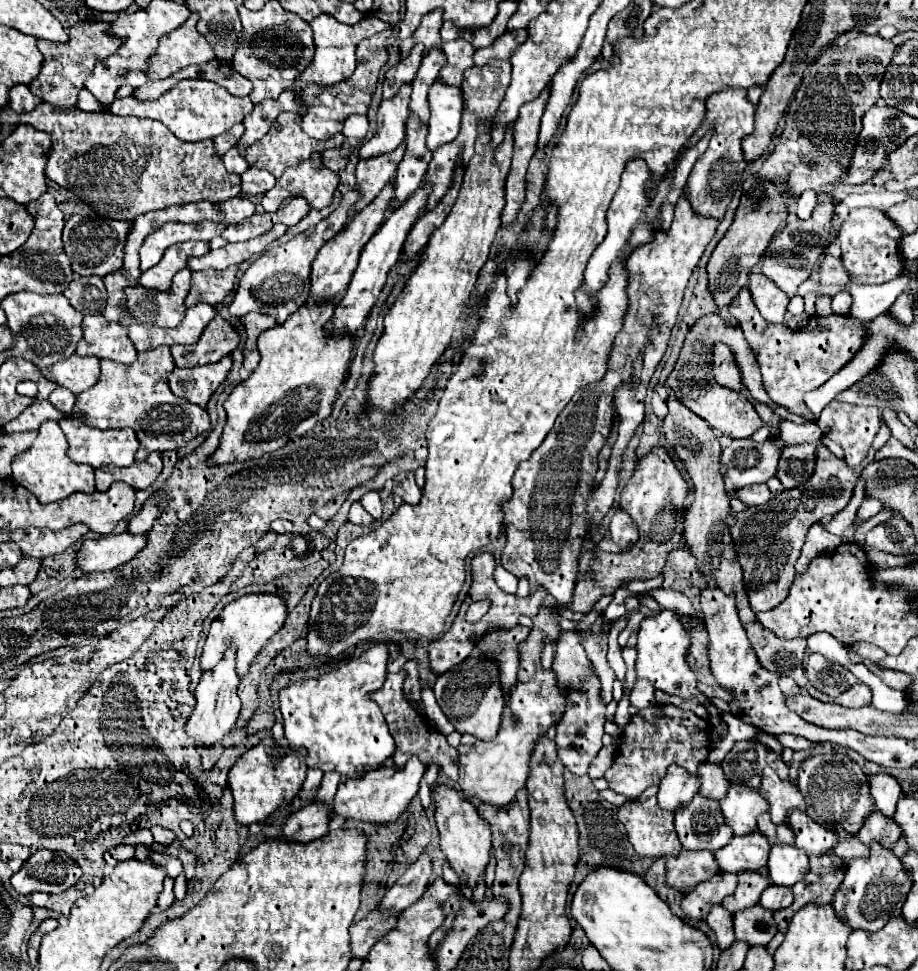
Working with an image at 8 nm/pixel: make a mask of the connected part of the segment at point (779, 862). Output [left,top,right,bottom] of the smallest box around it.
[768,845,808,887]

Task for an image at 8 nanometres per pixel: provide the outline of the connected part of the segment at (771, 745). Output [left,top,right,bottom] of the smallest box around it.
[754,733,784,753]

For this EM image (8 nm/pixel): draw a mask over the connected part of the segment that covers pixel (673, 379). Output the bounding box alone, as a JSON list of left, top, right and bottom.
[666,313,764,437]

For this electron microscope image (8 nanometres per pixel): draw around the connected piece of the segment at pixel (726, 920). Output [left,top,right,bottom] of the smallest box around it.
[706,905,734,951]

